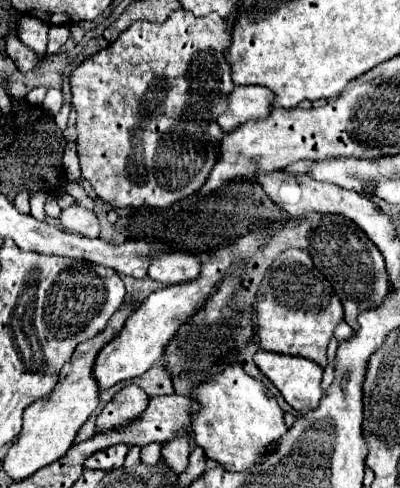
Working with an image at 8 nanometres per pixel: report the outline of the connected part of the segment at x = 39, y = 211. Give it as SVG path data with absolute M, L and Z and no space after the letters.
M36 191L30 199L30 205L32 205L32 217L36 219L46 219L46 213L44 213L44 203L50 195L46 191Z

